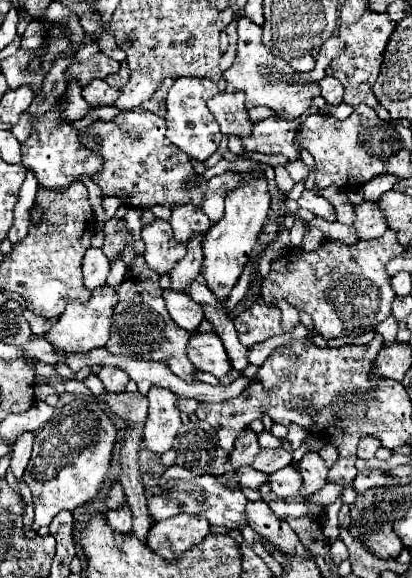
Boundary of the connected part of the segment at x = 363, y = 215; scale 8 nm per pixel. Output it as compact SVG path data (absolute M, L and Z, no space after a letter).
M361 203L355 207L355 233L359 241L369 241L387 231L387 223L383 219L383 211L377 203Z

